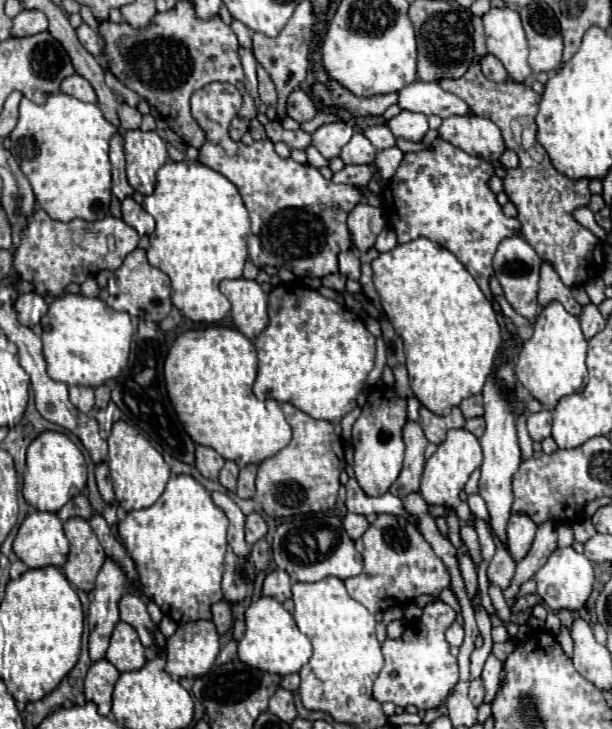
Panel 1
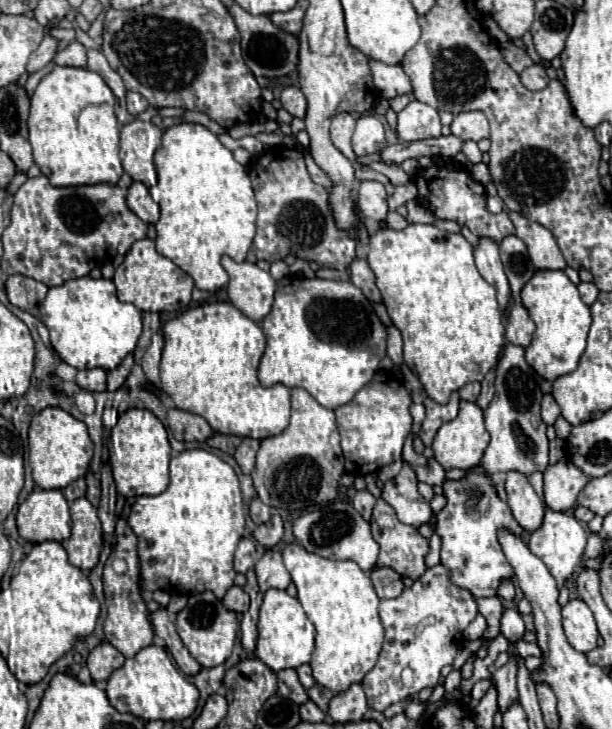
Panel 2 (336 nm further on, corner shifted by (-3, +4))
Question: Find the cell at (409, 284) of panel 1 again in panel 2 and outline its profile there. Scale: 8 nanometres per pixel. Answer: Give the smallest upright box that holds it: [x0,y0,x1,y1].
[367,224,505,404]

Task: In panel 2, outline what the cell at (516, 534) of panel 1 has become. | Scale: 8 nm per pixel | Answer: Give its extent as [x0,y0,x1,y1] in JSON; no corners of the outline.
[505,472,545,534]

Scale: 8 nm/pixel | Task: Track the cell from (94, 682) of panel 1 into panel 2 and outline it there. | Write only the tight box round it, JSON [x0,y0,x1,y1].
[87,642,125,682]

